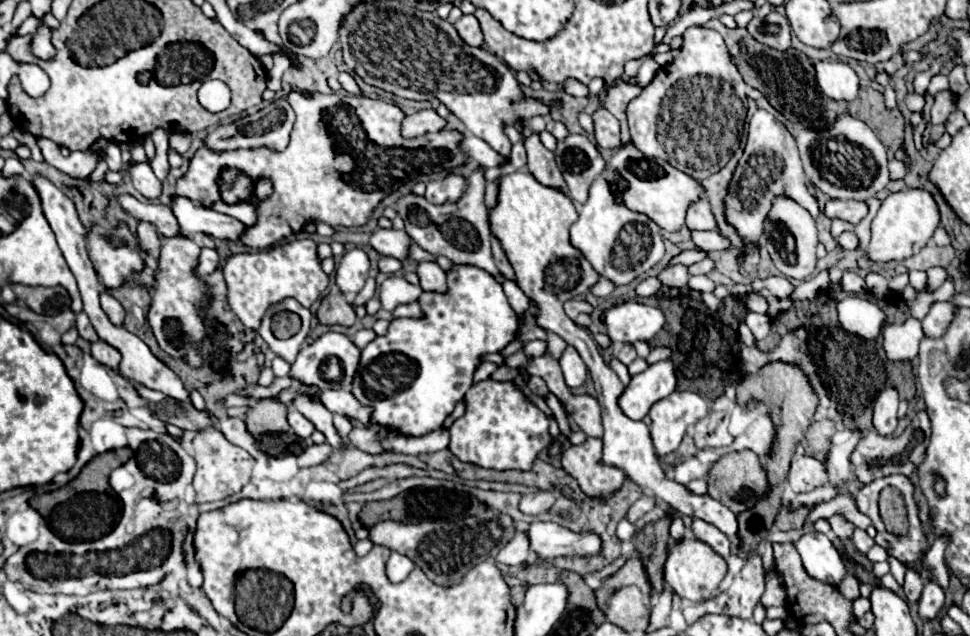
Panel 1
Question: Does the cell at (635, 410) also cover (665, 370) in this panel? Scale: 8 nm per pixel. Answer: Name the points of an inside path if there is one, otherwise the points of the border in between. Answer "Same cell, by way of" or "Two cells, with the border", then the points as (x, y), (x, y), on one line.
Same cell, by way of (642, 401)

